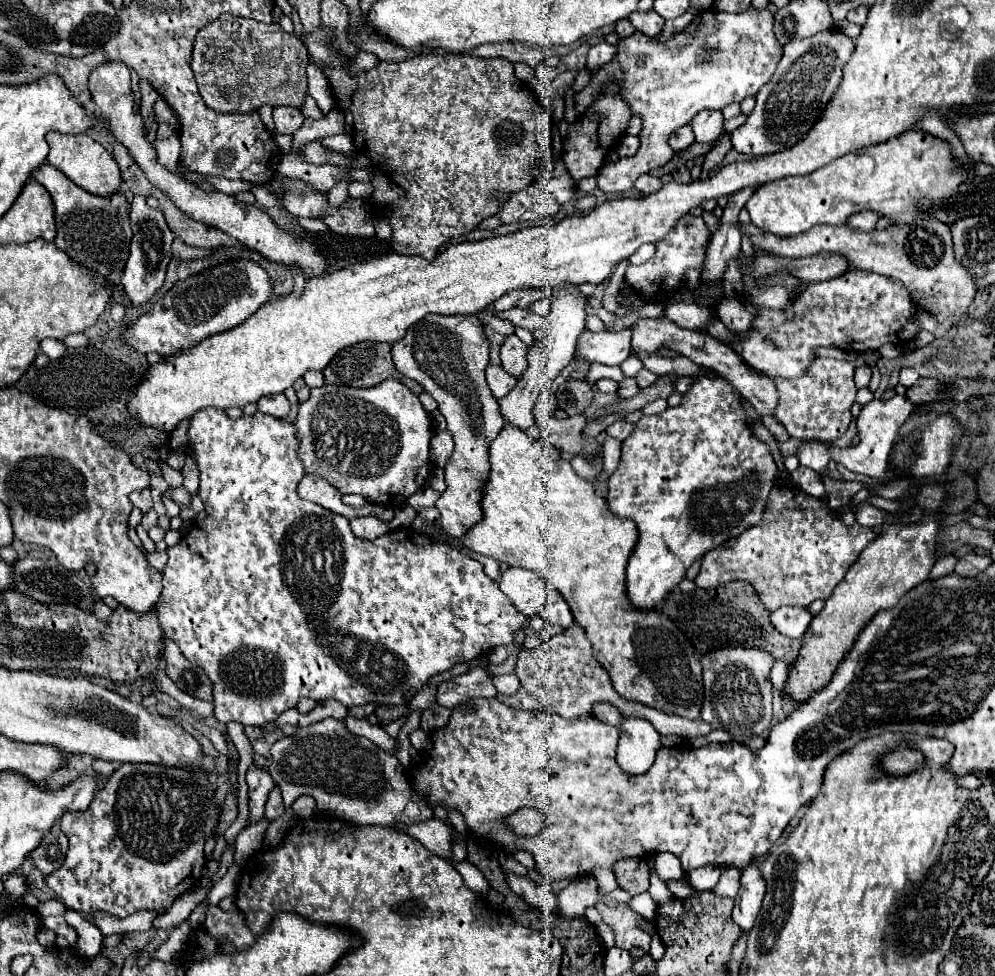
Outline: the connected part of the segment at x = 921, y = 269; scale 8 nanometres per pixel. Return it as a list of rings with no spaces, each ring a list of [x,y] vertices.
[[[919,218],[909,224],[891,224],[883,230],[873,228],[871,232],[853,230],[845,224],[815,226],[809,232],[791,238],[771,238],[763,232],[757,232],[753,224],[739,224],[739,228],[745,230],[755,248],[769,250],[783,258],[801,258],[819,252],[841,252],[849,258],[851,268],[863,268],[893,278],[917,278],[917,282],[907,284],[913,298],[913,310],[917,308],[917,324],[923,330],[933,332],[935,338],[941,338],[951,326],[959,322],[977,292],[973,276],[955,260],[949,224],[943,224],[937,218]]]

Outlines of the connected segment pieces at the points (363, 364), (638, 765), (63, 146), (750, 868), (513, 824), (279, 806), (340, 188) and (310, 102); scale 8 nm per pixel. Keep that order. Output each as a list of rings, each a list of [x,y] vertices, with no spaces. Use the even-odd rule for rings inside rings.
[[[359,342],[353,344],[349,348],[343,348],[323,370],[325,376],[325,384],[343,384],[343,386],[355,386],[355,388],[371,388],[387,378],[397,378],[403,384],[407,384],[415,394],[421,394],[423,388],[419,382],[405,378],[401,372],[397,372],[397,368],[393,366],[391,360],[391,344],[387,342]]]
[[[623,718],[619,730],[619,748],[617,760],[629,774],[643,774],[651,768],[655,760],[655,752],[661,748],[661,736],[647,724],[647,720],[627,720]]]
[[[49,132],[47,134],[47,142],[51,146],[47,162],[51,166],[55,166],[57,170],[61,170],[65,176],[69,176],[77,186],[81,186],[83,190],[87,190],[91,194],[99,194],[99,196],[107,196],[107,194],[119,192],[121,170],[119,170],[115,158],[111,156],[111,152],[107,152],[91,136],[87,136],[87,134],[75,134],[73,136],[73,134]]]
[[[753,860],[747,864],[747,868],[743,868],[741,888],[735,896],[735,906],[731,914],[733,922],[739,924],[745,932],[749,932],[749,928],[755,924],[763,896],[765,896],[765,878],[761,876],[757,862]]]
[[[521,808],[513,816],[505,818],[505,824],[511,828],[511,832],[531,838],[545,826],[545,816],[535,809]]]
[[[273,788],[269,792],[269,798],[267,798],[267,812],[265,812],[265,818],[267,820],[275,820],[277,816],[283,814],[283,802],[281,802],[281,796],[279,796],[279,788]]]
[[[341,180],[337,186],[333,186],[330,193],[327,194],[328,201],[331,205],[341,206],[343,202],[347,202],[347,200],[349,200],[347,186],[349,186],[349,180]]]
[[[307,92],[305,94],[305,102],[303,102],[303,114],[305,116],[309,116],[309,118],[323,118],[323,112],[319,110],[319,106],[317,106],[317,102],[311,98],[311,94]]]

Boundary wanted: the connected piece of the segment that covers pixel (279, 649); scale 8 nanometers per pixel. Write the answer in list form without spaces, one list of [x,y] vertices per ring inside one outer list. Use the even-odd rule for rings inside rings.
[[[205,408],[199,416],[193,416],[189,428],[189,444],[193,446],[193,456],[197,460],[201,472],[199,496],[205,504],[207,518],[203,522],[195,522],[191,530],[185,534],[181,542],[167,548],[169,562],[163,570],[163,594],[157,604],[157,618],[163,626],[165,638],[177,642],[183,656],[193,664],[201,666],[213,682],[213,704],[215,716],[221,722],[241,722],[245,726],[263,726],[265,722],[277,720],[277,716],[289,708],[295,708],[301,696],[309,696],[319,700],[333,698],[345,706],[357,704],[409,704],[411,698],[427,684],[427,680],[435,674],[441,674],[455,664],[473,660],[483,652],[495,646],[507,646],[513,642],[513,632],[527,624],[527,616],[523,616],[511,600],[499,590],[499,586],[483,572],[483,566],[457,550],[451,544],[435,540],[413,532],[411,528],[391,530],[377,540],[361,540],[351,532],[349,520],[319,508],[317,504],[307,502],[297,496],[297,484],[303,478],[303,464],[297,458],[297,440],[295,426],[283,422],[279,418],[257,412],[255,416],[241,416],[239,420],[231,420],[223,410]]]

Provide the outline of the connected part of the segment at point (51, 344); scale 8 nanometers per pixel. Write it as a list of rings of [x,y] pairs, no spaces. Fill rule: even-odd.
[[[45,338],[39,342],[39,348],[43,354],[47,354],[51,360],[57,360],[65,354],[65,344],[61,340],[51,340],[51,338]]]

